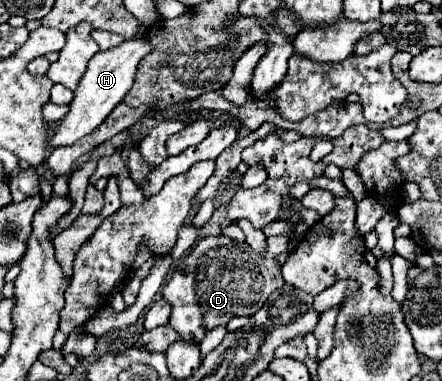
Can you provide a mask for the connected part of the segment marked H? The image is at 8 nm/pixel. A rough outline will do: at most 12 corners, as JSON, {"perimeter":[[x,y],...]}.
{"perimeter":[[150,43],[98,51],[50,145],[96,131],[134,83]]}

